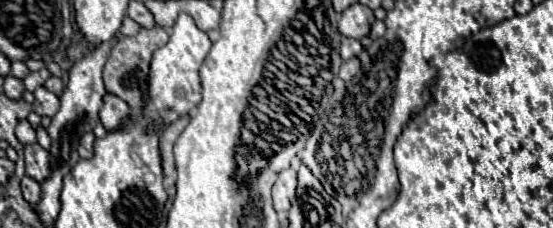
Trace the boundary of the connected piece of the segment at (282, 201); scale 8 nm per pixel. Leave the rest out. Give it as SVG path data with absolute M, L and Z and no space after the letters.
M286 169L280 173L278 181L274 183L272 197L276 211L288 211L292 201L296 201L297 173L294 169Z

